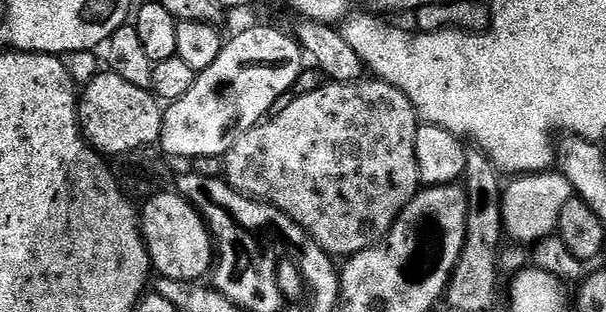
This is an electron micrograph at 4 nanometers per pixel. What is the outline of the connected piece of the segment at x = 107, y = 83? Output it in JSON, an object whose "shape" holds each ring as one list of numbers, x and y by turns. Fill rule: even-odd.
{"shape":[[102,72,86,84,85,90,83,86,80,91,77,125,86,142,98,154,116,156,157,144,164,114,162,103,152,89,135,88,135,84,127,84,123,76]]}

